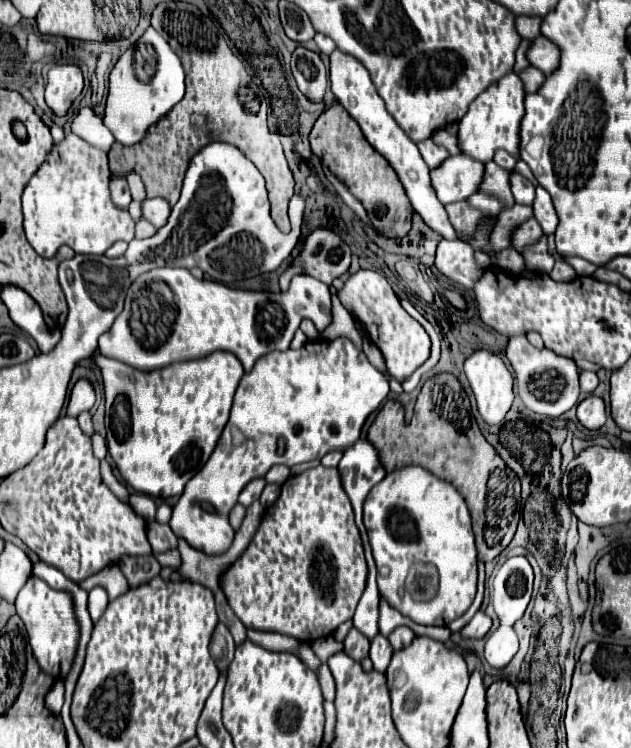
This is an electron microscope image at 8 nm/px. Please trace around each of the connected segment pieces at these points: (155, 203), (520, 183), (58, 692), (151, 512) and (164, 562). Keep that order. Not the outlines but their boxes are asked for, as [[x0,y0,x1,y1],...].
[[143,198,169,228],[511,174,535,206],[45,680,63,714],[129,494,157,522],[155,548,181,568]]

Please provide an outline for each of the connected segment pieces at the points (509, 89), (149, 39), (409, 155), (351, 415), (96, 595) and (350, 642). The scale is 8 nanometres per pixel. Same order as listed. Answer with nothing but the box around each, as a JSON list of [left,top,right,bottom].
[[457,72,527,164],[103,28,185,146],[329,50,461,240],[169,338,389,554],[89,586,109,622],[344,628,370,660]]

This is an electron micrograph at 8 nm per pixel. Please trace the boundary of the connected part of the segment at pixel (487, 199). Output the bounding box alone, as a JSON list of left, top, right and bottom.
[467,192,503,216]

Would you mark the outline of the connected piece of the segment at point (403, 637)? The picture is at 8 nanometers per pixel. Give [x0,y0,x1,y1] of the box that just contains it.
[389,626,415,650]

